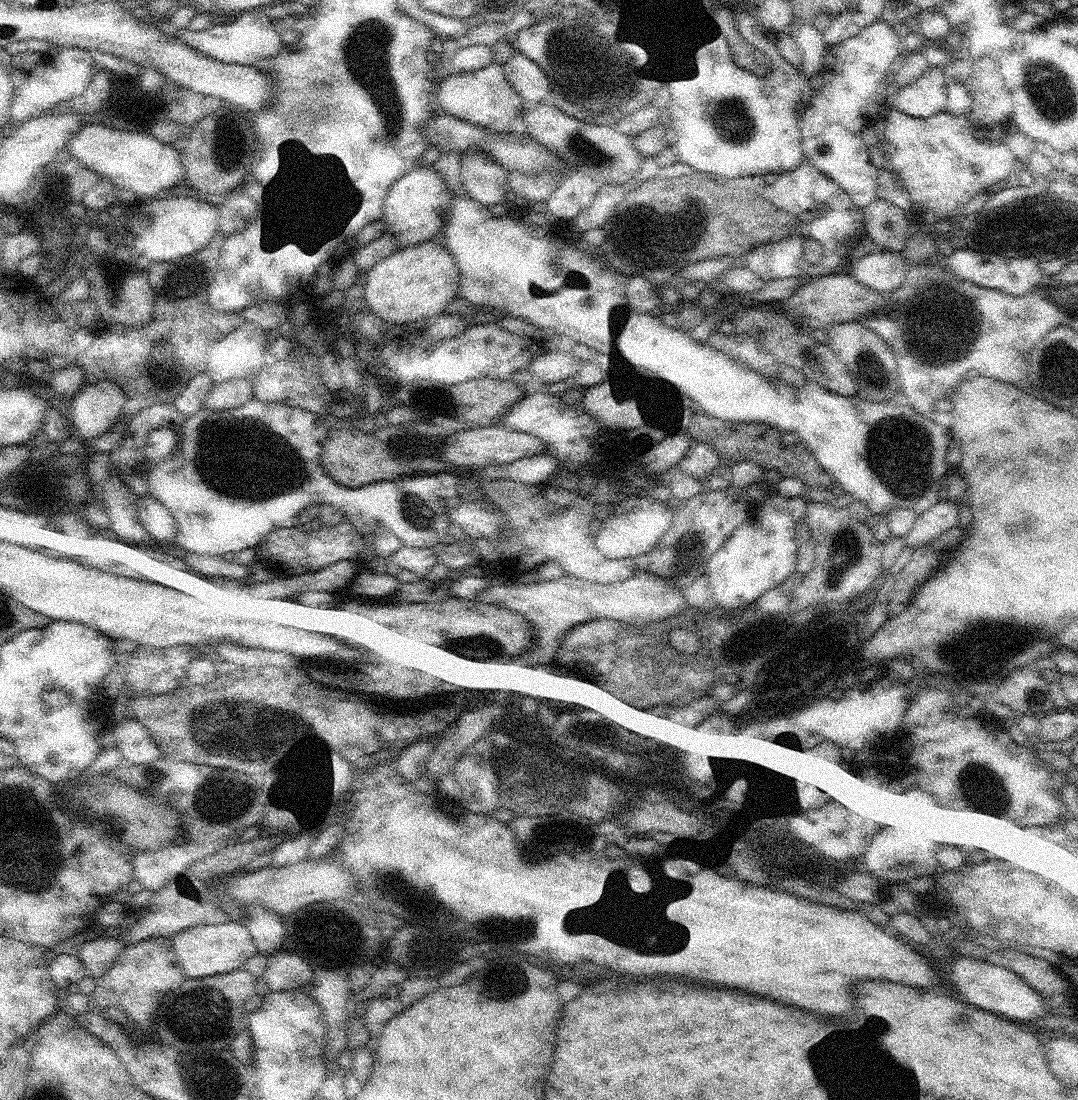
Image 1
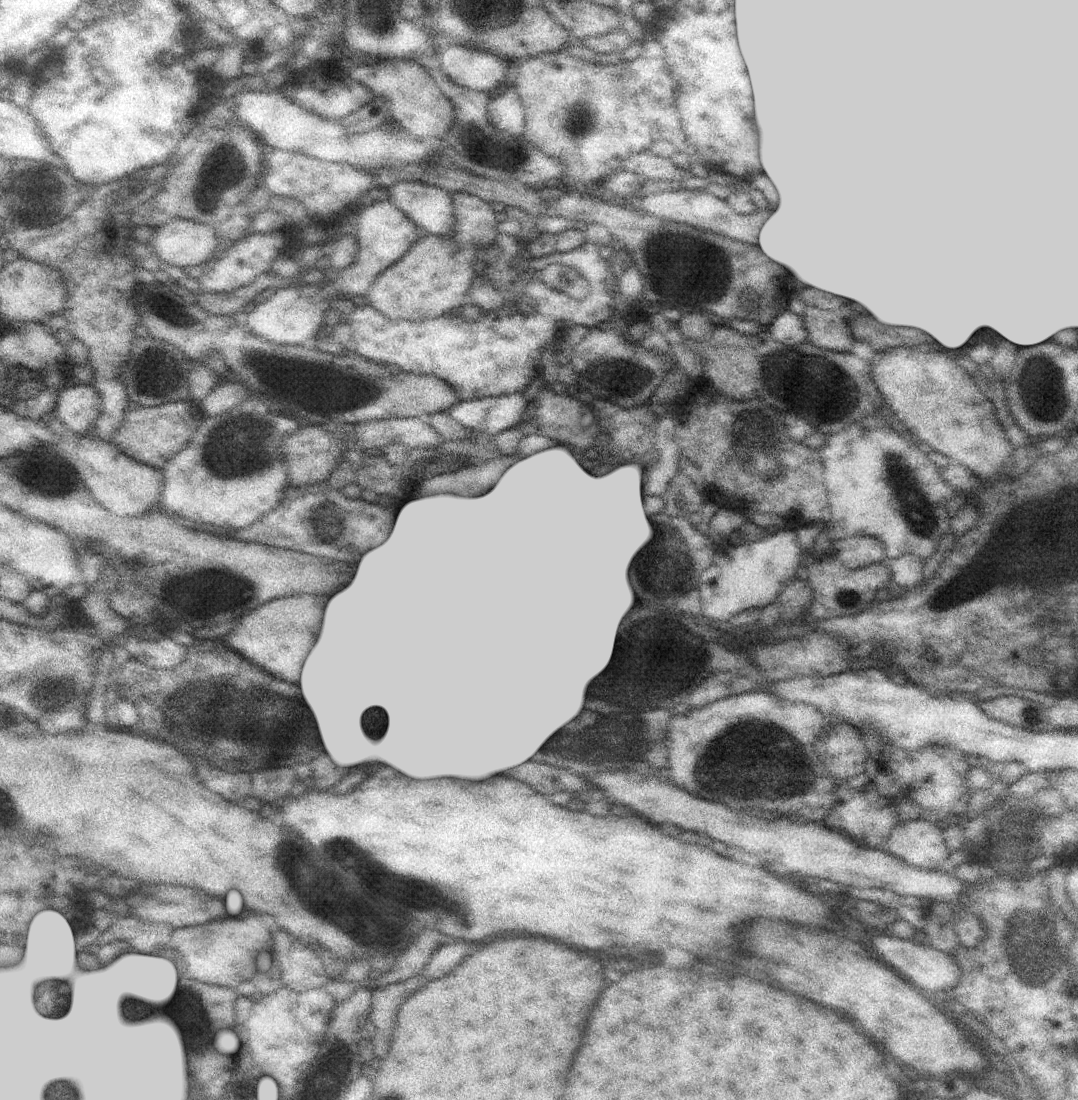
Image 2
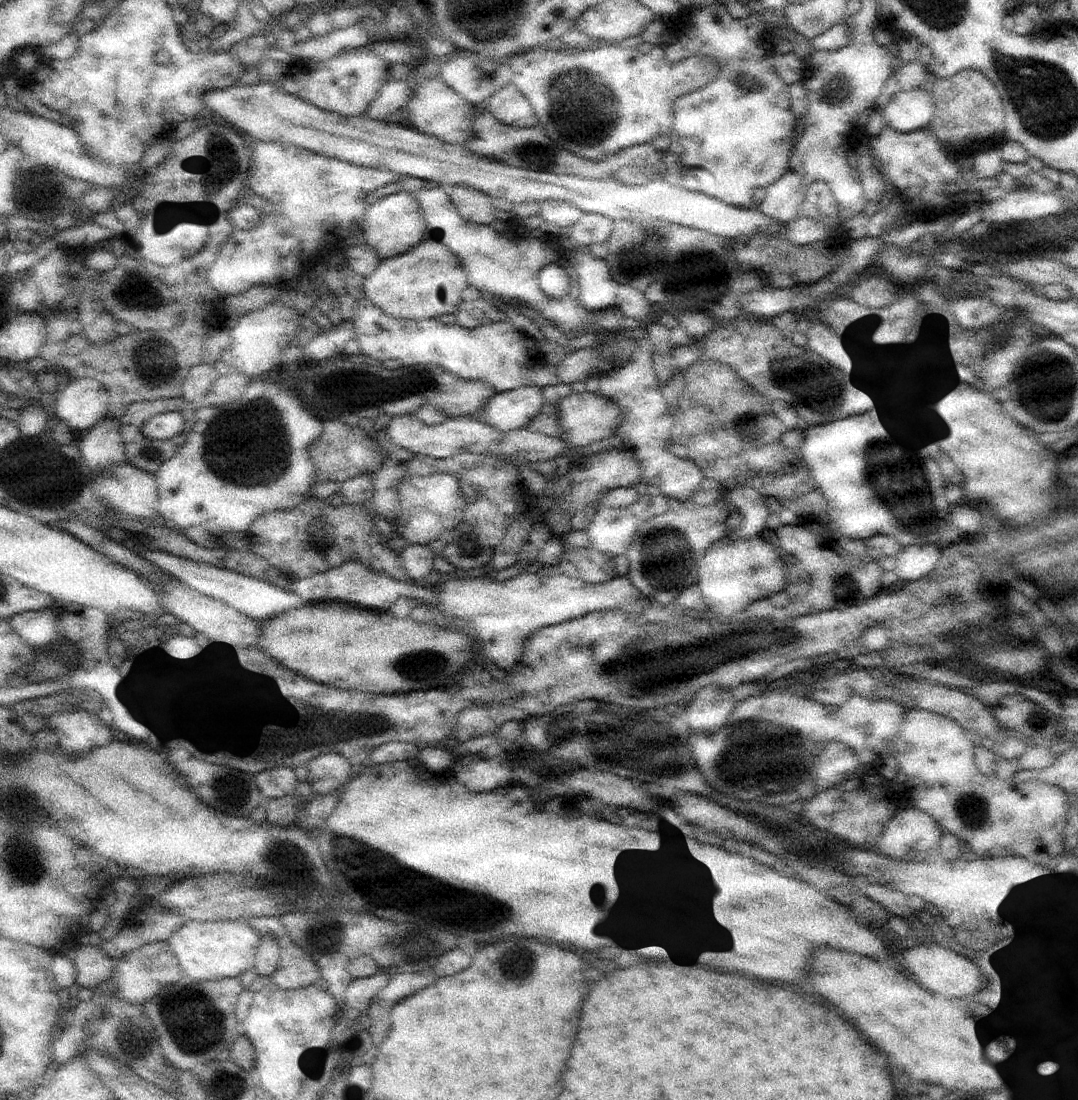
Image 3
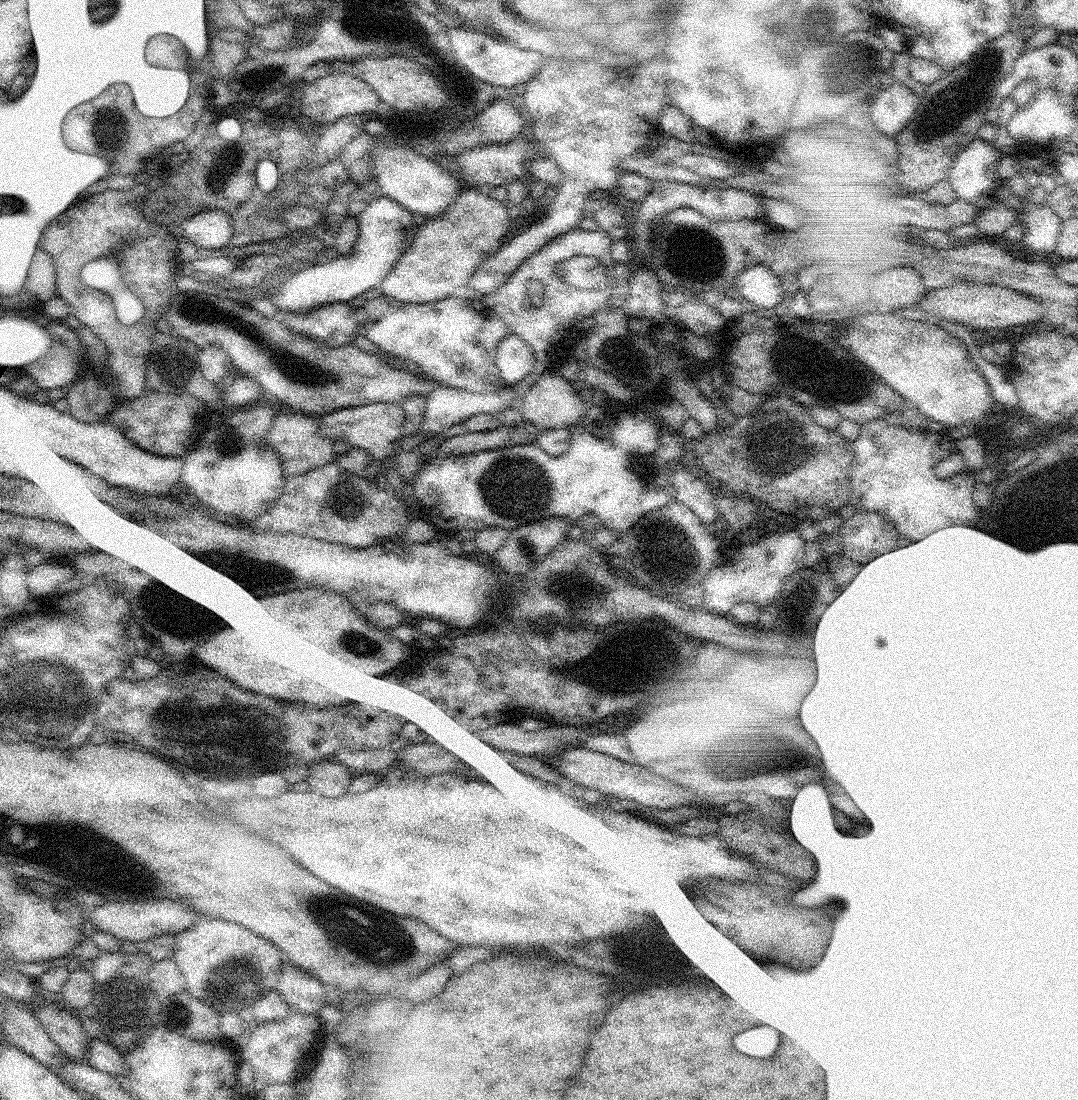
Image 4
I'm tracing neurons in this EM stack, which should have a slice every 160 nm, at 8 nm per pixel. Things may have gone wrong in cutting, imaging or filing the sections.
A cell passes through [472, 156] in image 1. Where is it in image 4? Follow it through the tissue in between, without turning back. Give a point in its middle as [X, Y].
[448, 249]

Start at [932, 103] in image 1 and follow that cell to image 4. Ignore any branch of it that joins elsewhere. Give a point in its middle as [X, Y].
[891, 111]

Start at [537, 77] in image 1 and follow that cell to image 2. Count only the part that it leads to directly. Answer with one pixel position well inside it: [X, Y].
[506, 113]

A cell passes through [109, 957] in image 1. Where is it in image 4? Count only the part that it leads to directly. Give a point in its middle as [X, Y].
[79, 991]

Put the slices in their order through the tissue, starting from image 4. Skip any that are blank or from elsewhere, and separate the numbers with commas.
4, 2, 3, 1

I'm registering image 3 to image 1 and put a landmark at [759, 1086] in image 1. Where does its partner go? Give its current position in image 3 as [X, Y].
[765, 1068]

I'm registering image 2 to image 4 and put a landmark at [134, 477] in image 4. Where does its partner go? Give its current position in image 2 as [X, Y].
[124, 490]

